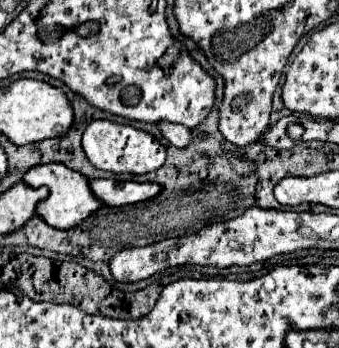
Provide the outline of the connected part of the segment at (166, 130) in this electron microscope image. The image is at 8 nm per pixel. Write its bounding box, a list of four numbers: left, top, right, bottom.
[155,121,191,147]

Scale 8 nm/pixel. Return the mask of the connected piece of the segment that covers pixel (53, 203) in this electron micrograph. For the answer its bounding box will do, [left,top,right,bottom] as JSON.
[21,163,101,229]

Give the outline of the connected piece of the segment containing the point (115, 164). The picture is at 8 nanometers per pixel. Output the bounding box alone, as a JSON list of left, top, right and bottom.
[83,121,165,173]

